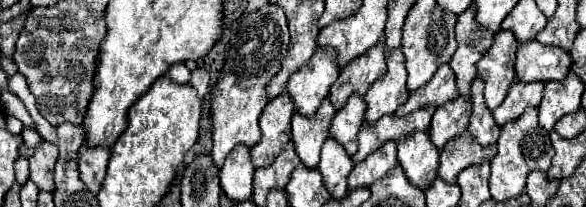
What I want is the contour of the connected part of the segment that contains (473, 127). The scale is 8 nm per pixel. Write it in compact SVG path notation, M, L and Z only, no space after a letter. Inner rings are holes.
M475 78L475 82L471 84L471 102L473 102L473 112L469 118L469 132L479 146L487 148L497 142L501 128L497 128L491 112L487 110L483 102L483 80L481 78Z

